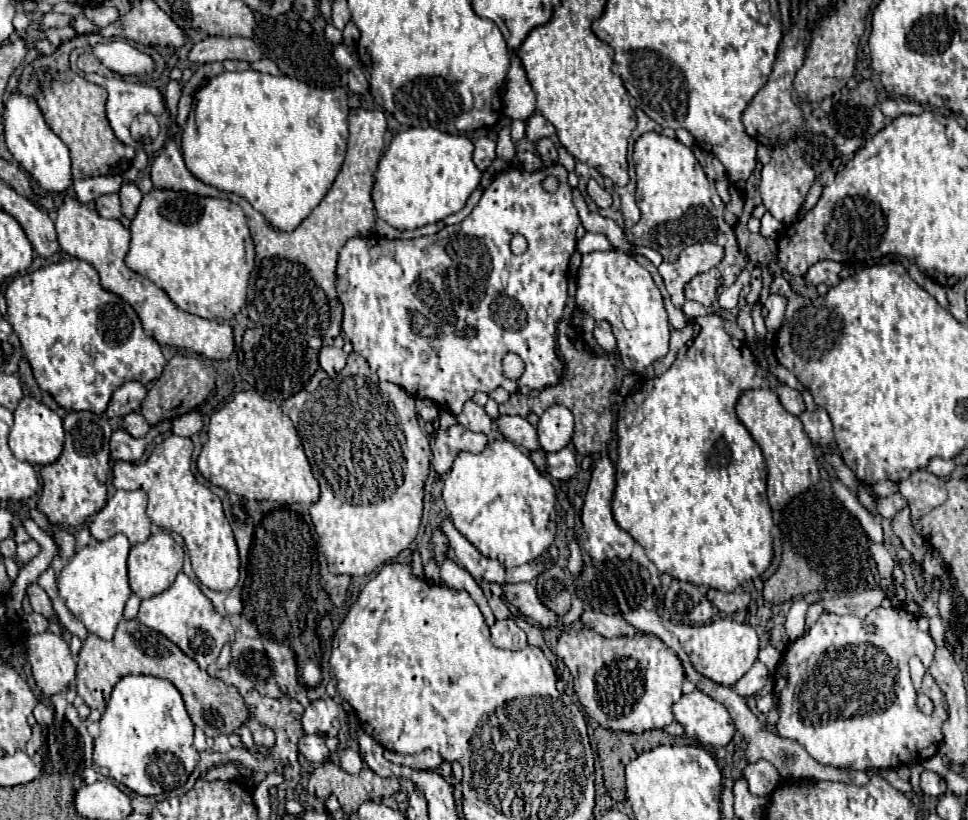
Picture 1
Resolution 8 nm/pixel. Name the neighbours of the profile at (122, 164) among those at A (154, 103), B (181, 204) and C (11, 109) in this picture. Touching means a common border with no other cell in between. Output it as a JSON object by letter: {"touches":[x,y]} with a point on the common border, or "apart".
{"A":{"touches":[105,109]},"B":"apart","C":{"touches":[50,128]}}

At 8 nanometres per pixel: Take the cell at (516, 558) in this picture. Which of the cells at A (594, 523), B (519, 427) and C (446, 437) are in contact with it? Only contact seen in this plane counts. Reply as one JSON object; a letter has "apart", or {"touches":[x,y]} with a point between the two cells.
{"A":"apart","B":{"touches":[517,445]},"C":{"touches":[469,452]}}

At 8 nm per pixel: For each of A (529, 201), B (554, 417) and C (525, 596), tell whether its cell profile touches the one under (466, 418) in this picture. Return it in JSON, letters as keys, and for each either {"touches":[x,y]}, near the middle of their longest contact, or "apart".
{"A":{"touches":[463,407]},"B":"apart","C":"apart"}

